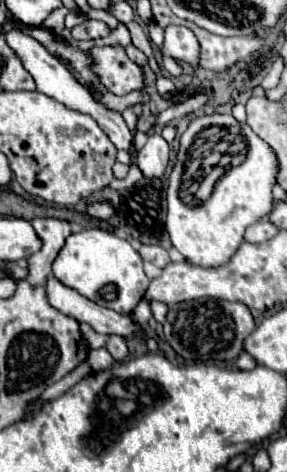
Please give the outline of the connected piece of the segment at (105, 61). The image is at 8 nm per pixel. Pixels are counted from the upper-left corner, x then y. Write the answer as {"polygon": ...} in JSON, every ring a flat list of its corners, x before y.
{"polygon":[[93,46,87,54,99,82,115,96,145,90,143,68,129,60,123,46]]}

